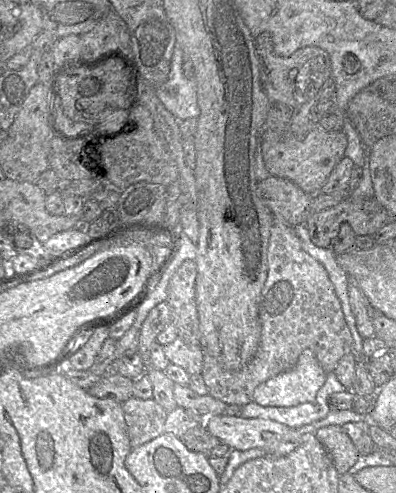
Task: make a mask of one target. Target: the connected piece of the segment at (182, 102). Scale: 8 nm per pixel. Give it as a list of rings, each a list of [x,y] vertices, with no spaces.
[[[176,44],[168,79],[156,90],[165,108],[179,121],[198,118],[200,114],[195,79],[185,77],[182,72],[183,56],[183,51]]]

